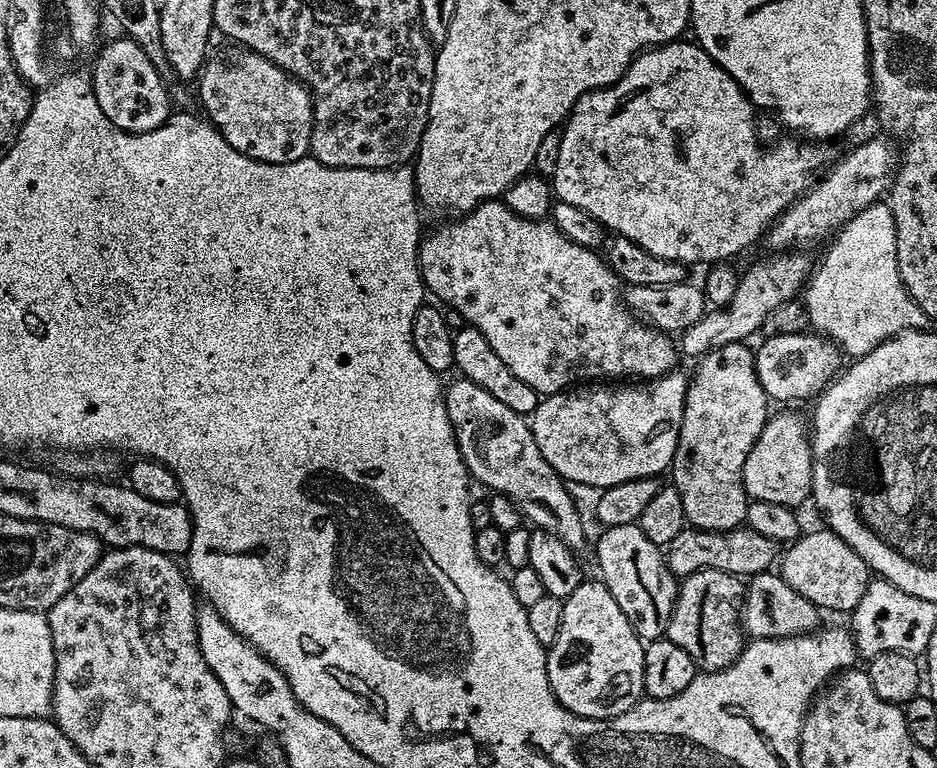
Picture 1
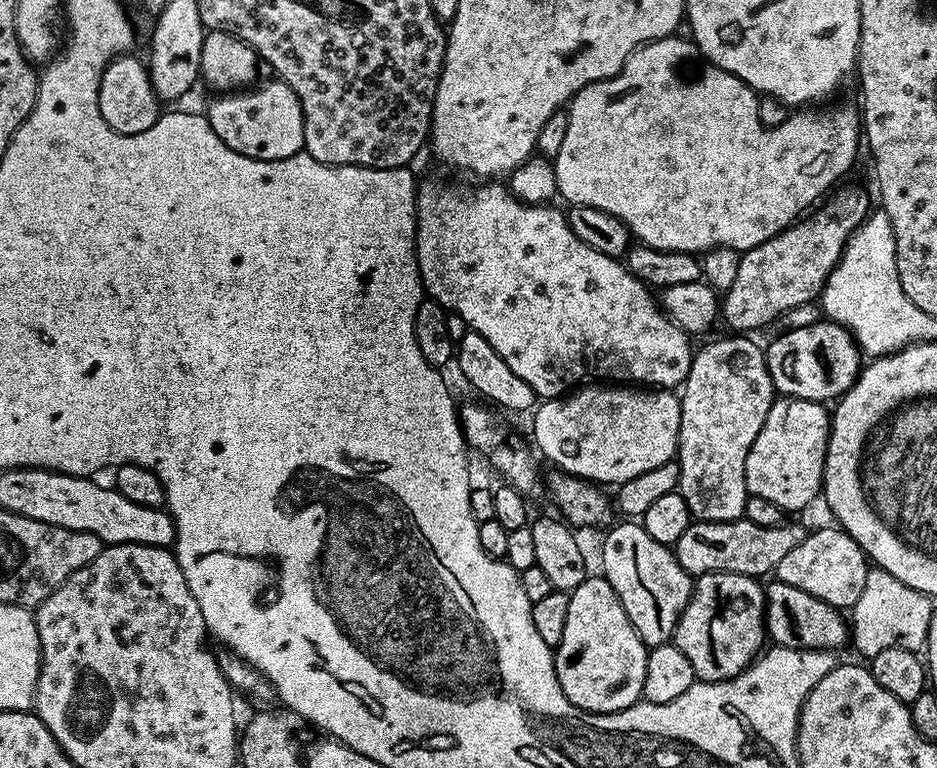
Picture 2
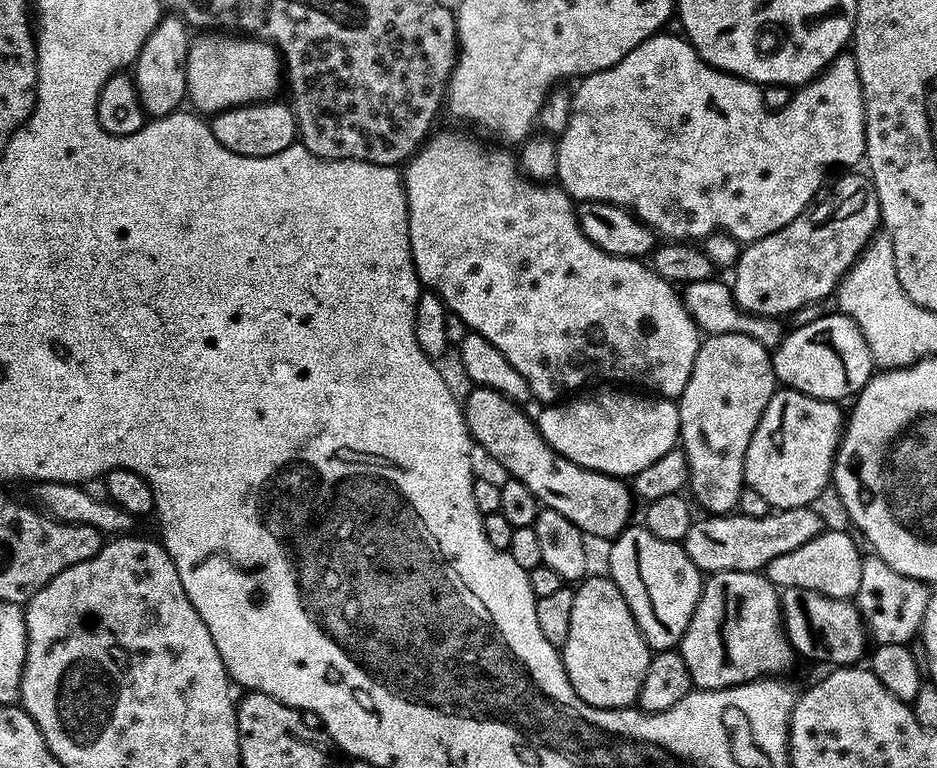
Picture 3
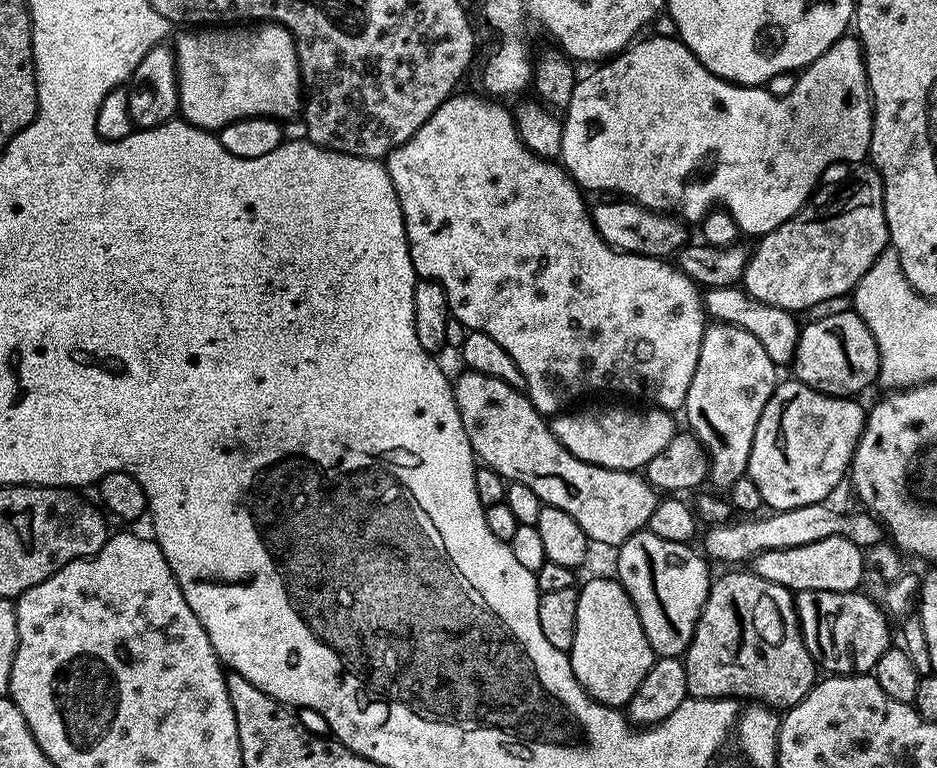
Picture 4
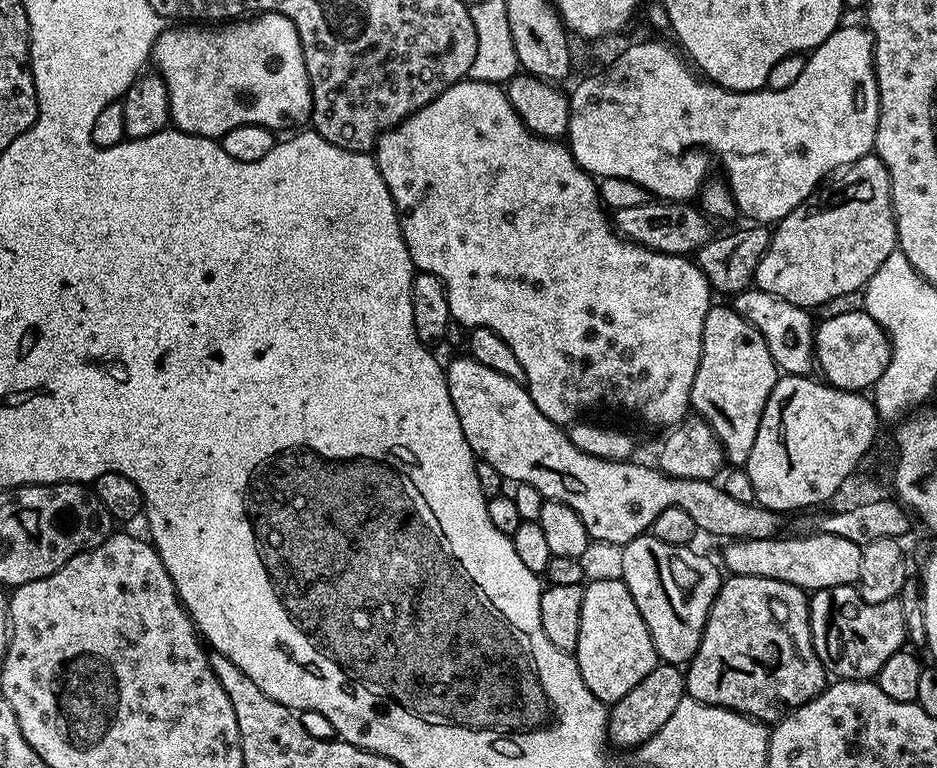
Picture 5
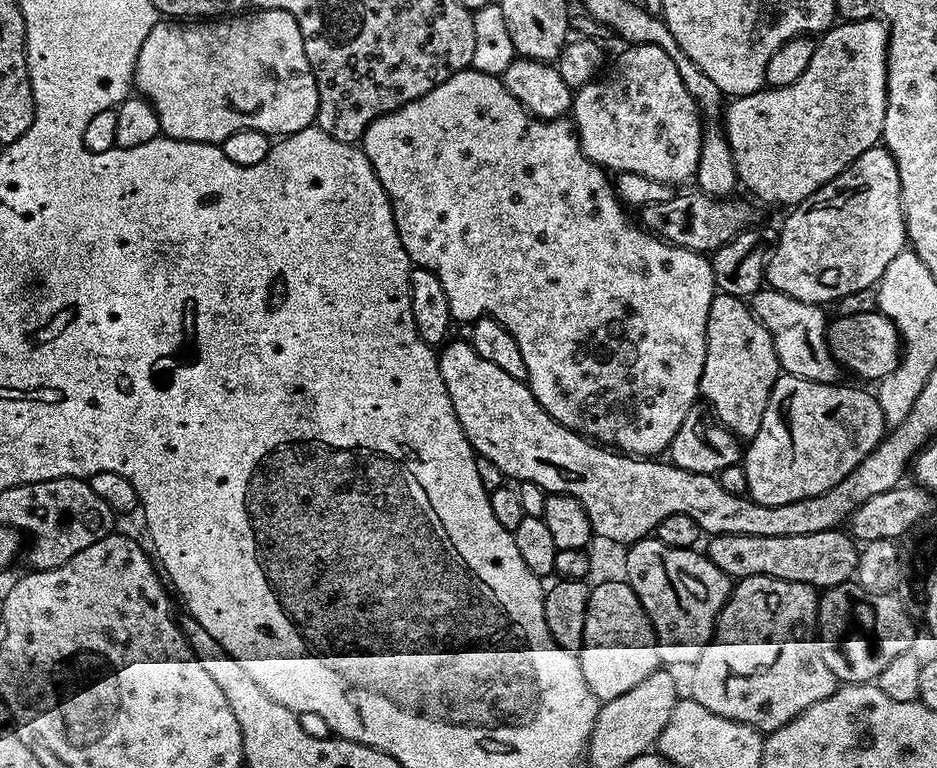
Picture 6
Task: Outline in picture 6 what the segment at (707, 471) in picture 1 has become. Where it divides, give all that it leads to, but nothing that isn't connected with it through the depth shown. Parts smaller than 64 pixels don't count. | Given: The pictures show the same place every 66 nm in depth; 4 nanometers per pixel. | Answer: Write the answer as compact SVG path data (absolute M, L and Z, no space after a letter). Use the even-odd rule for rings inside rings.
M717 294L710 302L706 362L700 379L700 396L708 399L707 407L716 419L741 441L751 442L754 434L758 434L758 426L762 426L762 414L774 390L774 382L781 375L774 342L770 342L766 326L752 314L751 307L741 297Z

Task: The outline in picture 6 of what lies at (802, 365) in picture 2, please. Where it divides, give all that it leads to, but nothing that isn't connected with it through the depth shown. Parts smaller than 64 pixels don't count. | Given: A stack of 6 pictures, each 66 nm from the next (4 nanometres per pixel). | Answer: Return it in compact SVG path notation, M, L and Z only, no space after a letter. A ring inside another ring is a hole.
M879 310L872 312L852 312L849 316L833 319L828 325L828 345L832 356L841 369L853 372L864 380L878 382L886 374L893 372L900 361L902 345L900 331Z

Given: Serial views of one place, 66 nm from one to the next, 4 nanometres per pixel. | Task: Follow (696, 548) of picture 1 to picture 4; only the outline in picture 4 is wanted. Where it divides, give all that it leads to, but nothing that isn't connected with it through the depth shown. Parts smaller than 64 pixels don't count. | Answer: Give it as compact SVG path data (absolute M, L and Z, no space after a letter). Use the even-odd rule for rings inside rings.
M827 503L798 506L785 512L773 511L772 516L757 515L755 518L740 518L737 524L725 522L713 524L704 536L702 552L709 561L721 560L724 566L740 566L751 561L752 557L766 550L786 550L790 546L806 546L810 542L822 542L822 538L845 536L861 550L869 550L885 539L886 529L871 512L859 510L849 516L828 508Z

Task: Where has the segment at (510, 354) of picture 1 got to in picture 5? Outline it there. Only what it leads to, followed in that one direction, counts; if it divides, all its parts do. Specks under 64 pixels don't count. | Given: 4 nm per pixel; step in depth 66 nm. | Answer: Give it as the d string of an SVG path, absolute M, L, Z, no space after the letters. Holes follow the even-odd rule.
M467 78L459 80L454 86L442 90L442 94L438 94L438 98L434 98L426 106L422 106L422 110L418 110L404 120L401 120L395 128L389 128L387 132L383 132L380 139L376 142L374 159L378 170L382 174L382 178L386 182L386 186L390 190L390 198L394 202L396 213L400 219L400 233L406 242L406 250L410 250L410 258L413 265L419 271L434 274L442 281L446 290L448 305L450 306L450 314L455 323L465 324L465 329L468 330L473 328L489 328L490 330L494 330L494 334L498 334L502 338L502 342L506 342L506 346L510 346L510 350L514 350L514 354L518 358L518 363L522 366L522 370L526 370L526 387L530 398L534 402L534 406L538 406L538 410L542 410L542 414L546 414L546 418L550 418L558 425L568 426L573 422L579 421L581 419L580 412L586 411L587 408L625 408L630 415L637 416L638 419L645 420L648 424L675 426L689 415L694 374L698 374L698 362L700 361L700 351L702 350L702 326L706 322L708 309L713 303L712 296L714 297L713 289L708 287L708 279L702 274L702 270L697 266L695 259L688 256L675 256L674 254L666 254L665 252L655 252L649 248L643 248L642 245L636 244L632 240L626 240L623 236L619 235L613 221L610 219L609 213L607 216L604 213L603 206L600 205L600 192L596 189L597 181L586 170L582 170L582 166L578 166L578 162L572 157L571 148L565 146L560 140L548 140L544 136L536 136L534 133L528 131L527 126L522 122L522 118L518 118L514 106L510 106L508 93L501 85L469 80Z

